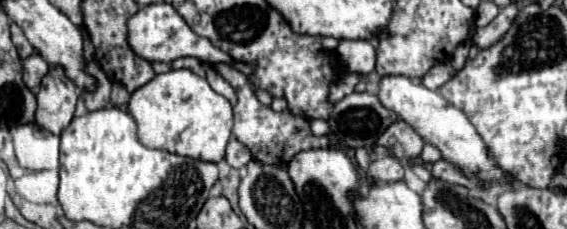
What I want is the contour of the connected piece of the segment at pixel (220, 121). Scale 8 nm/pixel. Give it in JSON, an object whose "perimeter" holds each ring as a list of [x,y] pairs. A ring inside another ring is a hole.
{"perimeter":[[[191,70],[157,74],[151,82],[147,82],[147,86],[141,86],[131,94],[129,114],[137,122],[139,142],[147,148],[159,148],[213,164],[225,158],[225,148],[233,128],[231,104],[211,90],[205,78],[193,74]]]}

